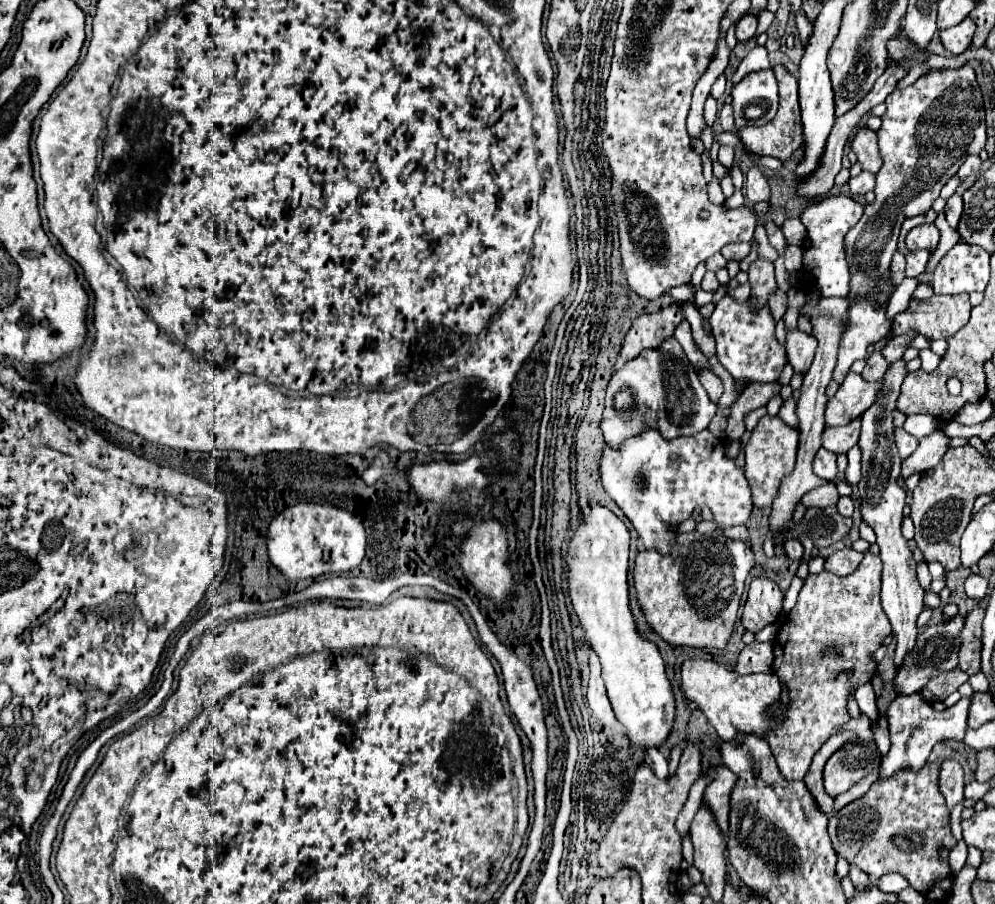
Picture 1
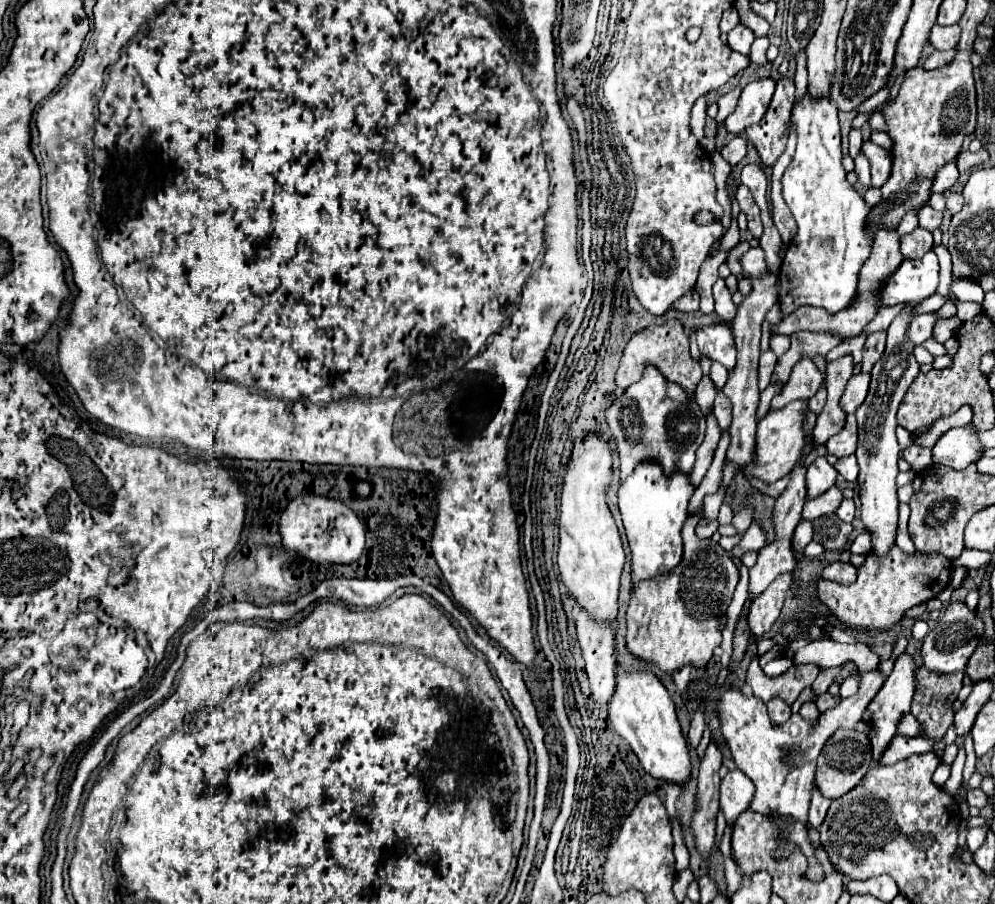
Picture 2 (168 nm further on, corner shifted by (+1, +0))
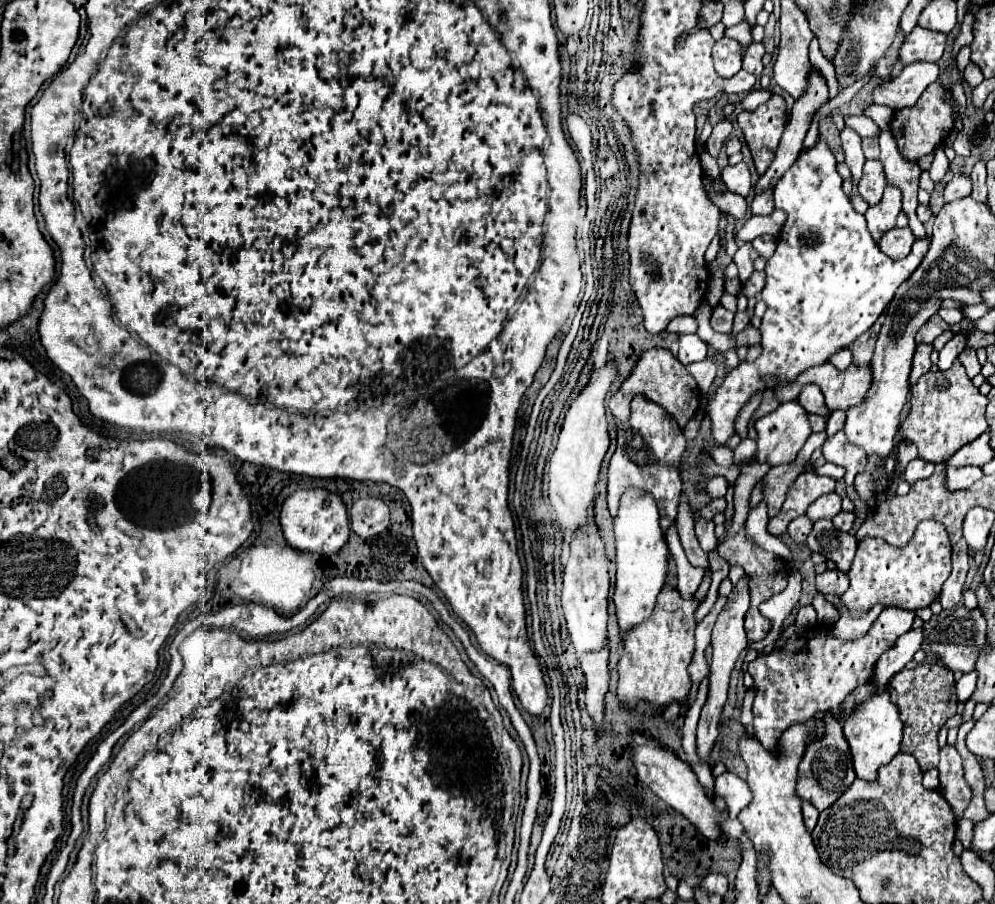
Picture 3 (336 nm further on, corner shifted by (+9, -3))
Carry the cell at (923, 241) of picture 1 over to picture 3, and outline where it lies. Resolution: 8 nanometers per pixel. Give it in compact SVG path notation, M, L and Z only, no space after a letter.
M892 228L882 236L878 246L892 260L902 260L906 258L906 254L910 254L910 246L914 244L914 240L916 238L910 228Z

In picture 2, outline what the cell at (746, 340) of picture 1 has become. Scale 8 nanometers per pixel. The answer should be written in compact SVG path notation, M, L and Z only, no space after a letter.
M718 323L718 325L702 327L698 331L698 347L700 347L700 353L710 361L722 363L728 371L734 369L736 347L734 347L730 325Z

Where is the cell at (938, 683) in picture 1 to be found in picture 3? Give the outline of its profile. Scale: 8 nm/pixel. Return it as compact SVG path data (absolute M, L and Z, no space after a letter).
M918 664L916 668L904 668L896 676L892 676L890 696L900 708L900 716L904 720L904 740L902 752L914 754L922 772L938 766L938 732L946 724L948 718L956 714L956 692L954 692L954 676L948 668L938 664Z

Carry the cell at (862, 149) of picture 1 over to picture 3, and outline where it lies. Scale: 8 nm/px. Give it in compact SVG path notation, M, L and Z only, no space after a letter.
M866 160L864 164L864 176L858 182L858 192L860 196L872 206L878 204L882 198L882 192L886 188L886 176L880 160Z

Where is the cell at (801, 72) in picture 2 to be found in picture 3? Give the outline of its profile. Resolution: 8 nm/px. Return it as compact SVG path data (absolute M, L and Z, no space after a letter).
M766 190L762 194L756 194L752 204L750 204L752 214L772 214L774 212L774 200L772 200L772 190Z

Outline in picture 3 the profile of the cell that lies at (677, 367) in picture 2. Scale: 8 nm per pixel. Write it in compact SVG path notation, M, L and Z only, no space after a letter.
M648 348L648 350L644 350L640 354L638 362L634 364L634 368L630 370L628 378L620 384L618 392L614 392L608 398L608 408L620 422L626 422L626 418L630 414L630 400L632 400L634 394L644 394L646 398L660 404L664 410L668 410L676 418L680 428L684 428L688 418L694 416L700 408L700 388L698 388L696 380L678 362L678 356L674 356L666 348Z

